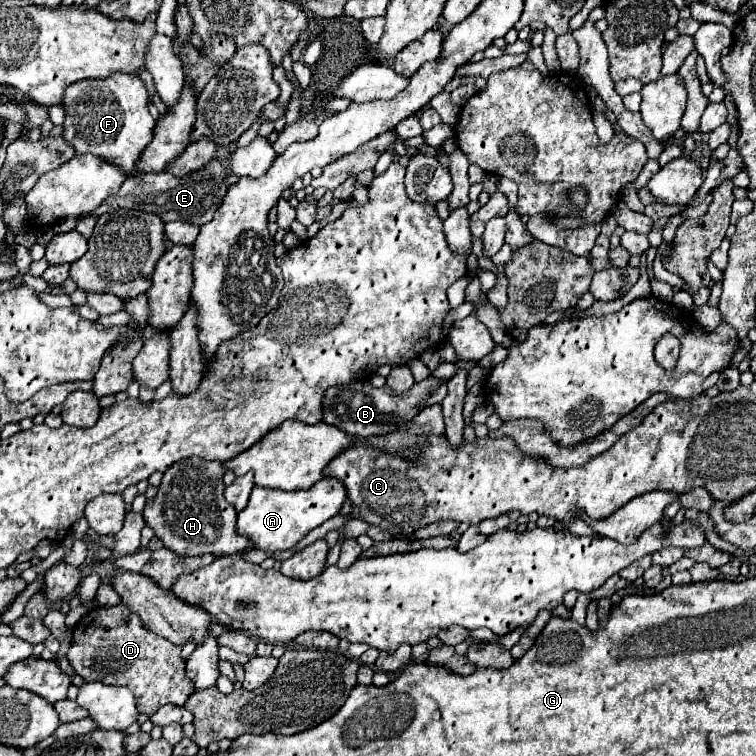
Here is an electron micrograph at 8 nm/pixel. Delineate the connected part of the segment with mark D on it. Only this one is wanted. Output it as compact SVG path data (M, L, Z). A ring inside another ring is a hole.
M96 605L74 627L72 647L66 655L66 659L70 661L74 673L78 673L84 681L100 681L106 685L128 687L136 695L138 711L146 713L146 715L154 715L166 703L182 707L186 703L186 699L194 693L192 681L188 681L188 677L186 677L186 667L184 667L184 659L182 659L180 651L182 651L180 645L172 645L168 639L144 629L144 623L140 621L140 617L136 617L136 613L132 613L126 605L116 605L116 607Z

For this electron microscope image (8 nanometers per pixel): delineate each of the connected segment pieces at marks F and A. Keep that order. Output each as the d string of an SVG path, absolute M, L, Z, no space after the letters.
M114 73L108 79L86 79L86 81L74 83L64 93L64 111L68 117L64 119L62 137L68 141L68 145L72 145L76 149L76 155L92 153L92 155L120 167L126 175L136 175L136 161L138 161L140 153L146 149L146 145L152 141L154 127L156 127L156 119L148 111L146 85L140 81L140 77Z
M322 477L316 485L302 491L254 487L248 507L238 513L238 533L246 535L256 549L264 549L264 551L290 549L300 539L304 539L308 531L338 515L346 499L348 497L344 485L340 485L340 481L332 477Z

